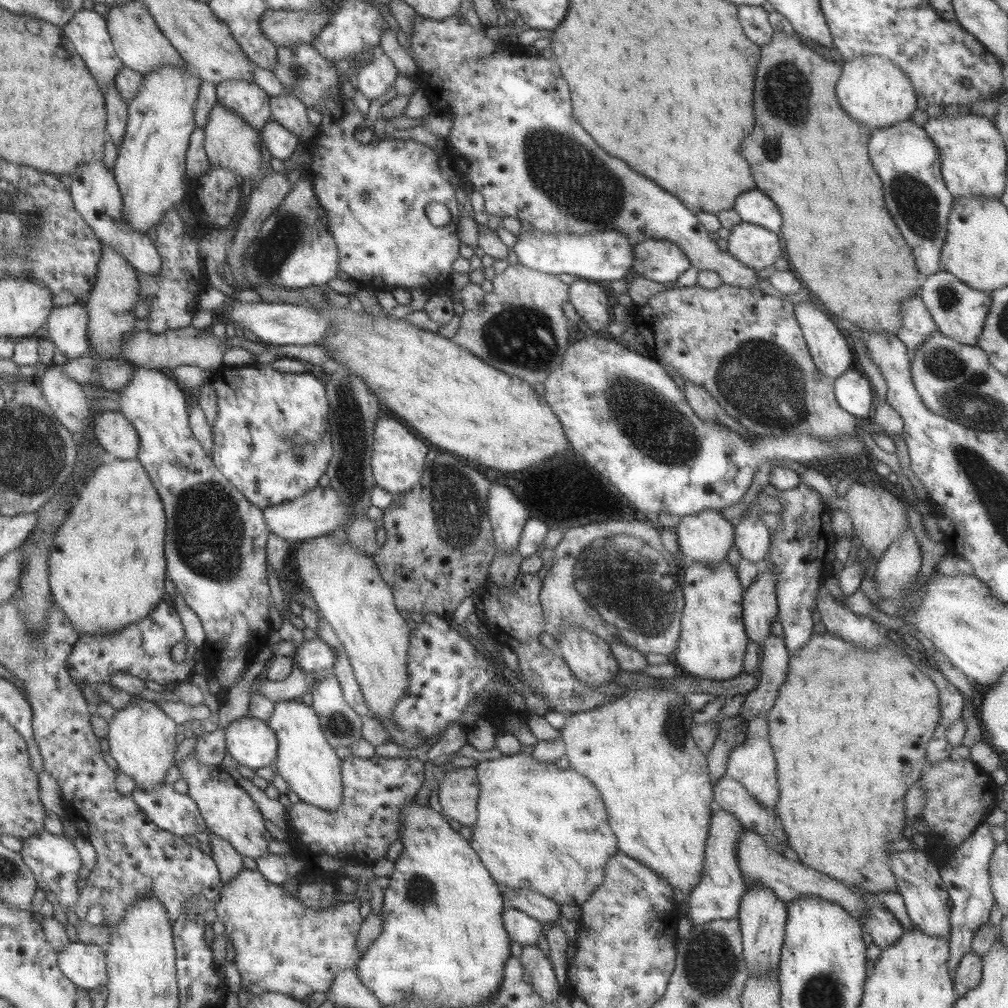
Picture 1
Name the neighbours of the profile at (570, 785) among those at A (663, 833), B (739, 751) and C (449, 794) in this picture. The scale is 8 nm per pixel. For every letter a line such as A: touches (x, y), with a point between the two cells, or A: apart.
A: touches (602, 803)
B: apart
C: touches (477, 797)

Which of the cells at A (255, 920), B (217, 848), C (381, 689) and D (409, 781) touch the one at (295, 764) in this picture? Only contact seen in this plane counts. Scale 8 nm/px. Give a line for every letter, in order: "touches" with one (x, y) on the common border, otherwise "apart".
A: apart
B: apart
C: apart
D: touches (340, 795)

